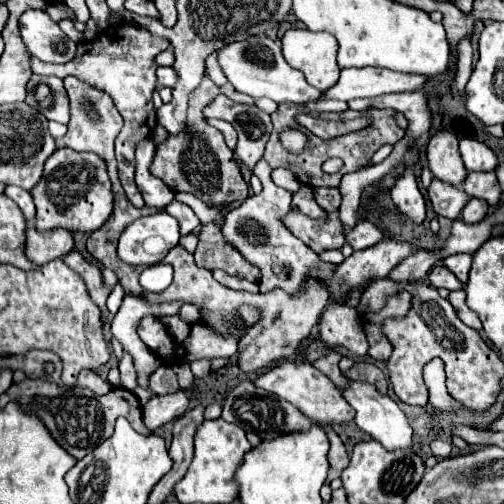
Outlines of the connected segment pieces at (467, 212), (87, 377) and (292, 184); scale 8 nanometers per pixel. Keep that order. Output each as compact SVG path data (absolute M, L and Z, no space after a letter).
M471 198L467 202L467 206L463 208L461 212L461 218L467 222L467 224L475 224L479 220L483 220L487 216L487 210L489 210L489 204L485 200L479 200L479 198Z
M83 370L83 372L79 372L79 376L77 376L77 386L89 388L89 390L93 390L95 394L105 394L105 392L111 390L111 384L105 382L105 380L103 380L97 372L93 372L93 370Z
M277 168L277 170L273 170L271 172L271 180L277 184L277 186L281 186L281 188L285 188L285 190L289 190L289 192L297 192L299 190L299 186L301 186L301 182L293 176L293 172L289 172L287 168Z

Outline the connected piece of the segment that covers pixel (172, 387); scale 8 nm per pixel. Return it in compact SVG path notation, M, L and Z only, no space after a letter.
M159 366L149 378L149 386L135 388L135 394L137 394L139 402L145 404L151 396L163 396L163 394L171 394L177 390L179 390L179 384L177 384L175 372L169 366Z

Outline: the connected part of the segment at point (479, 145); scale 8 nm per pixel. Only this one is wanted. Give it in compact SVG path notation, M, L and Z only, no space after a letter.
M463 138L459 142L461 158L469 172L491 172L497 168L497 156L489 146L473 138Z

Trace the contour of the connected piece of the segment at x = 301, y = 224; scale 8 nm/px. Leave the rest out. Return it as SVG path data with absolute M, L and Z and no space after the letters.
M289 210L285 214L285 228L297 236L303 244L307 244L315 252L325 252L333 248L343 248L343 224L339 220L339 212L327 214L329 220L313 220L297 210Z

